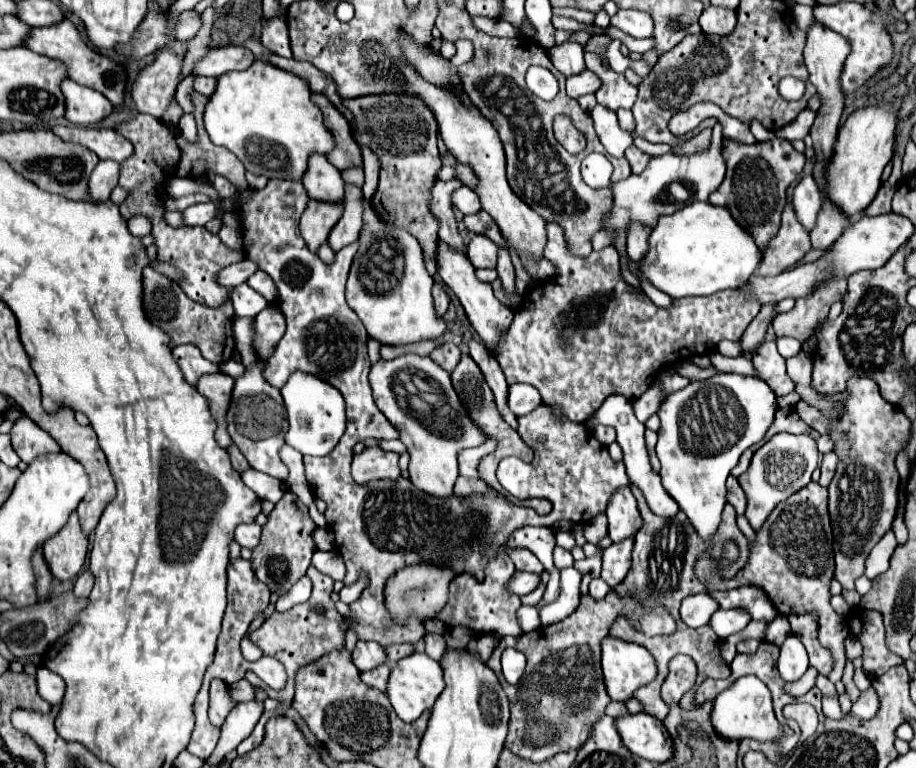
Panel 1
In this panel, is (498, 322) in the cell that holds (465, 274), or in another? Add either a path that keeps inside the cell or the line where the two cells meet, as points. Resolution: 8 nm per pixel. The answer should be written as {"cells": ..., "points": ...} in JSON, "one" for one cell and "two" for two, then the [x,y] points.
{"cells":"one","points":[[474,299]]}

